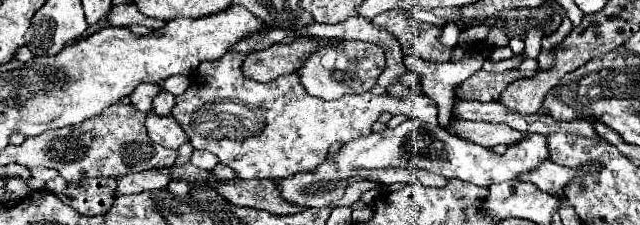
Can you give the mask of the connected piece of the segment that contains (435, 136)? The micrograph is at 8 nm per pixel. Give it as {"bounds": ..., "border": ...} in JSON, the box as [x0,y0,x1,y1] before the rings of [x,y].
{"bounds":[279,119,549,207],"border":[[[407,119],[395,129],[385,129],[383,133],[371,133],[367,137],[359,137],[339,149],[339,153],[331,159],[327,157],[323,165],[309,173],[297,173],[291,179],[281,179],[279,189],[283,199],[291,203],[299,203],[305,207],[327,207],[337,201],[347,187],[347,179],[355,175],[357,167],[421,167],[425,171],[443,175],[443,177],[457,177],[461,181],[469,181],[481,187],[489,187],[499,181],[517,179],[523,173],[533,171],[543,161],[549,159],[547,137],[541,133],[525,135],[519,145],[509,145],[505,155],[497,155],[493,149],[483,145],[475,145],[471,141],[459,139],[449,135],[445,129],[423,125],[419,119]]]}

